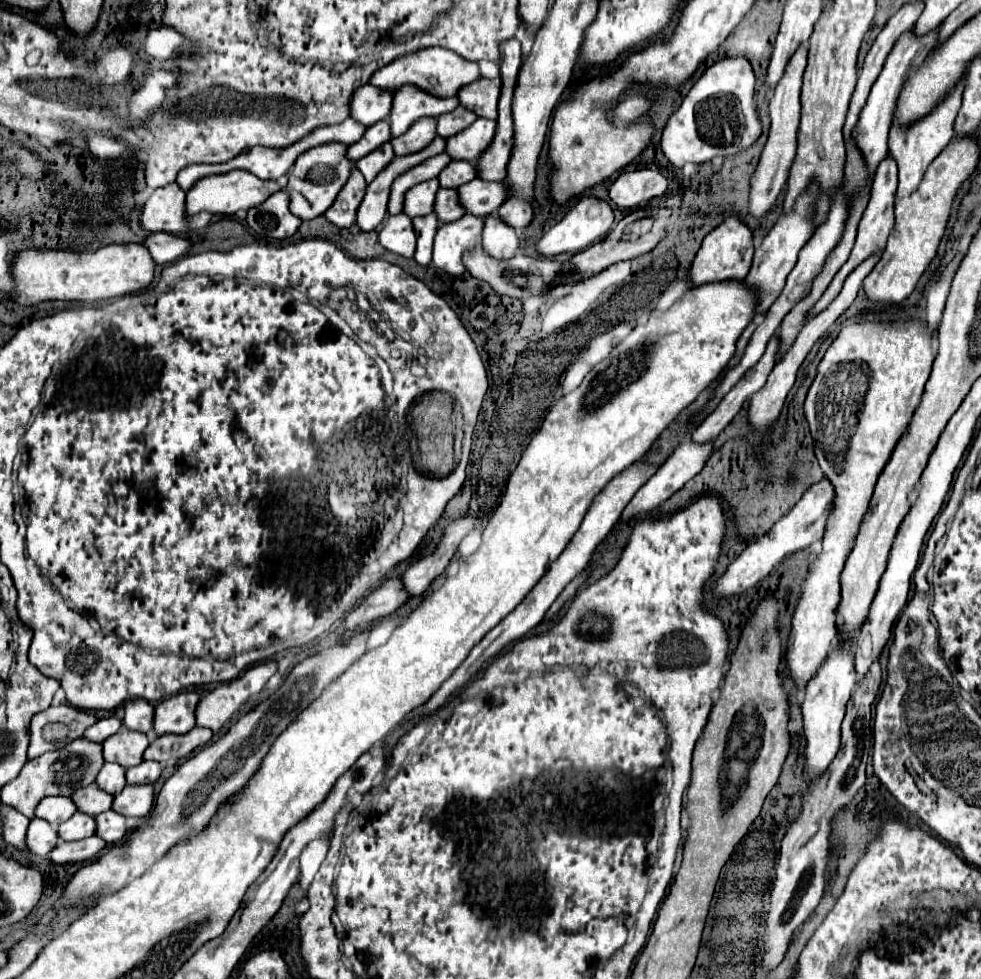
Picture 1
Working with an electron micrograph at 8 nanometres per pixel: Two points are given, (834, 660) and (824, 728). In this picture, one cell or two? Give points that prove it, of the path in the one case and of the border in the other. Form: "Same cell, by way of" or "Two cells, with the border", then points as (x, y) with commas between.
Same cell, by way of (830, 692)

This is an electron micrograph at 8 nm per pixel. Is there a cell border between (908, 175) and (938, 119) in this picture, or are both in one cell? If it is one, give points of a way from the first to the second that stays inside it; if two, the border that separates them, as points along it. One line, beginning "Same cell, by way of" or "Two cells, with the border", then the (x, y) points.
Same cell, by way of (926, 137)

